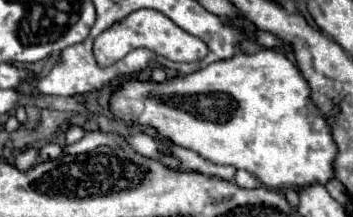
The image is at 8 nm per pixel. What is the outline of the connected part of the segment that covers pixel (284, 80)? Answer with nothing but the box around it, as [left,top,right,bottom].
[109,49,337,189]

